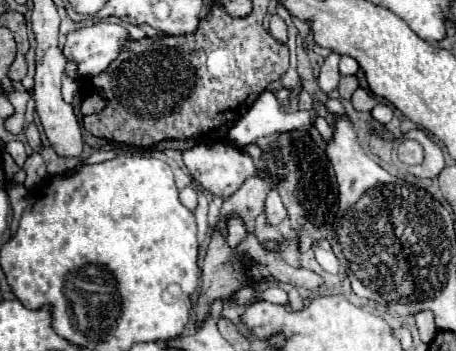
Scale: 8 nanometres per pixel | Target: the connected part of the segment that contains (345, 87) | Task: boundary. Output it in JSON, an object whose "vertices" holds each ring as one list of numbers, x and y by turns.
{"vertices":[[341,77,341,81,339,81,339,95,343,97,343,99,351,99,351,95,353,95,353,91,359,87,359,83,357,83,357,77]]}

